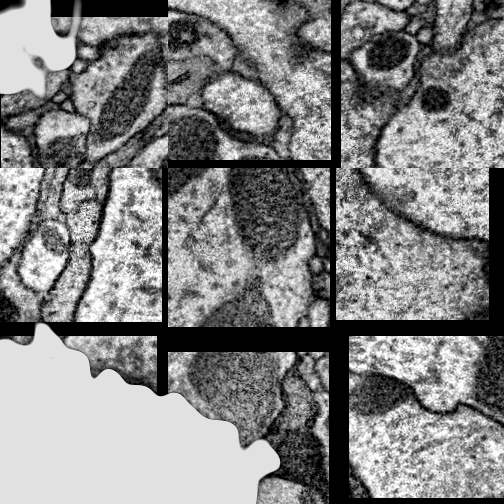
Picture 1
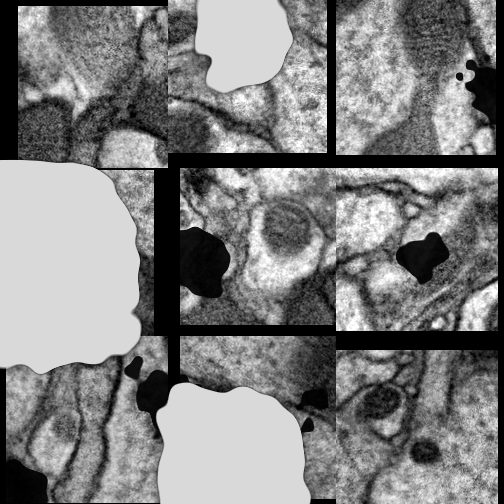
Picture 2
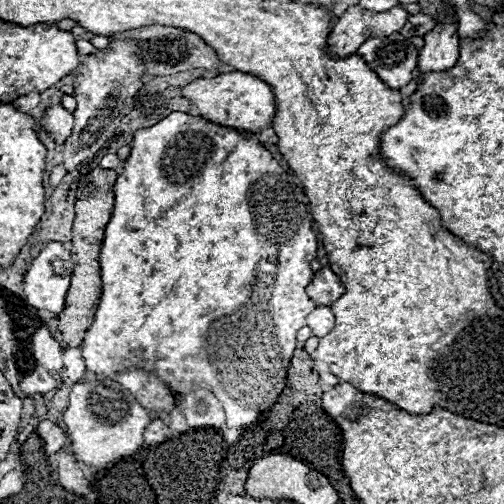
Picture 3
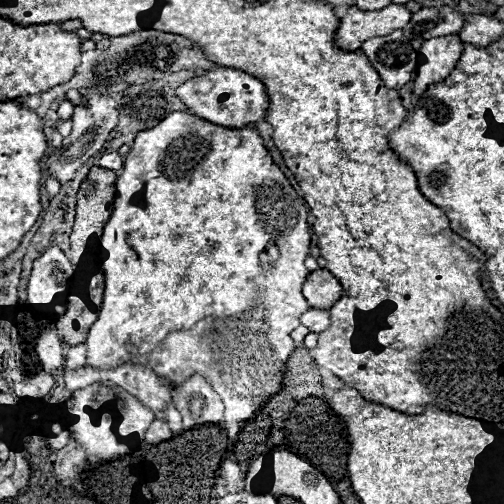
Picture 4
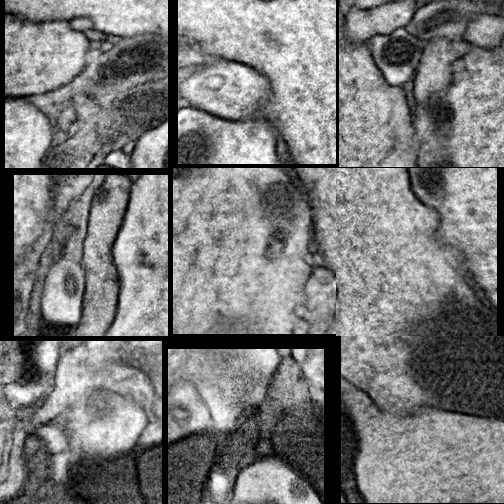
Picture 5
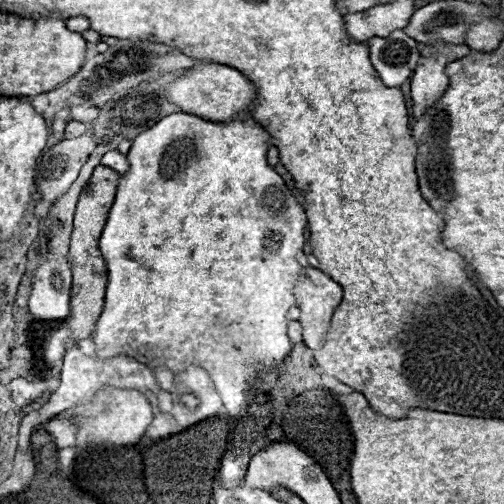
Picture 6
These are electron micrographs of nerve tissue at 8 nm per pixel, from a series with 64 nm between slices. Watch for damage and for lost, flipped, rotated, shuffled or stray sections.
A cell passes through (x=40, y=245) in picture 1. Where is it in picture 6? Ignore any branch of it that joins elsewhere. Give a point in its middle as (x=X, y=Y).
(x=51, y=295)

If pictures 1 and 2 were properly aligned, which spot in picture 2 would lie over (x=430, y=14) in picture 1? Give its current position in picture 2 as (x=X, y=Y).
(x=419, y=364)

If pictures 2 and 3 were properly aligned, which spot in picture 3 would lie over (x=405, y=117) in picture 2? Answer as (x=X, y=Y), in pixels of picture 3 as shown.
(x=245, y=298)

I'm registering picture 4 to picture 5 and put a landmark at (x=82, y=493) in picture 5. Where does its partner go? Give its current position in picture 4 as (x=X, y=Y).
(x=88, y=488)

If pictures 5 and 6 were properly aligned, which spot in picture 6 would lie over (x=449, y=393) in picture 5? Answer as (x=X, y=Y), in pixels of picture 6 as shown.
(x=444, y=394)

